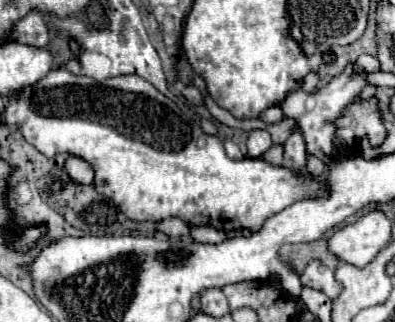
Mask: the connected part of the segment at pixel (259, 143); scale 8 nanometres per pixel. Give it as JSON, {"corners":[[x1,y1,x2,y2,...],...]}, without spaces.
{"corners":[[253,129,253,131,249,131,249,137,247,137,249,157,259,157,271,145,273,145,273,141,271,141,269,131,265,131,265,129]]}

